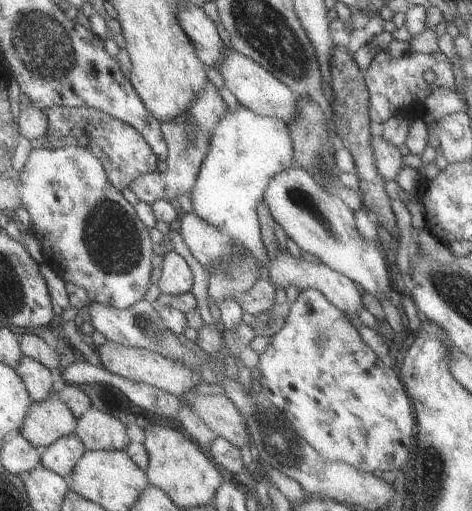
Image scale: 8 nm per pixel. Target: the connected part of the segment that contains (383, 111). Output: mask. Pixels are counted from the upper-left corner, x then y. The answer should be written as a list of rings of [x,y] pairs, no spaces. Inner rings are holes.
[[[382,49],[377,52],[371,61],[370,68],[366,70],[364,81],[367,90],[370,93],[370,120],[384,123],[392,116],[407,114],[411,118],[412,106],[416,102],[424,102],[424,100],[438,88],[453,88],[454,77],[451,61],[441,52],[423,54],[420,52],[408,51],[401,55],[400,59],[392,58]],[[426,71],[435,73],[435,81],[427,83],[424,79]]]

